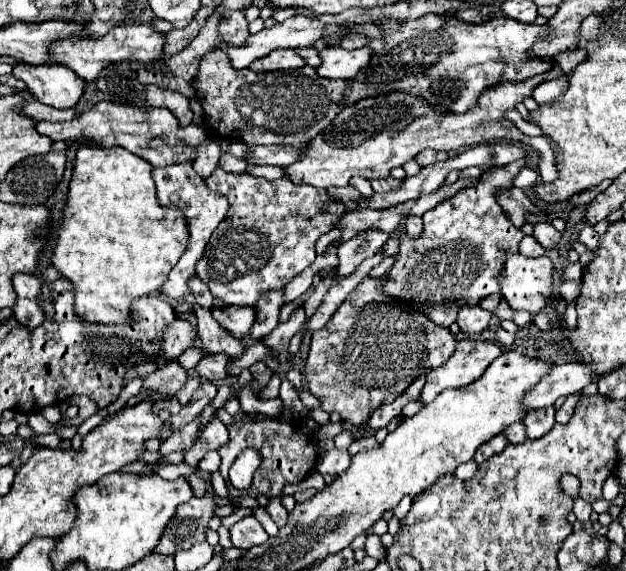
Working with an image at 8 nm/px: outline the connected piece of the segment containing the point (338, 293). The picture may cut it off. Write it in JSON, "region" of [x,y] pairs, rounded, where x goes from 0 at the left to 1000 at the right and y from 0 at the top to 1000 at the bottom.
{"region":[[[610,434],[594,448],[588,452],[585,459],[578,459],[559,483],[534,494],[534,501],[527,504],[527,511],[521,515],[518,529],[511,532],[511,539],[502,546],[502,553],[492,560],[492,581],[502,581],[508,574],[514,574],[521,567],[521,560],[530,553],[530,546],[537,546],[537,539],[553,525],[553,518],[569,504],[569,497],[588,483],[588,476],[607,462],[613,455],[613,445],[610,445]]]}

